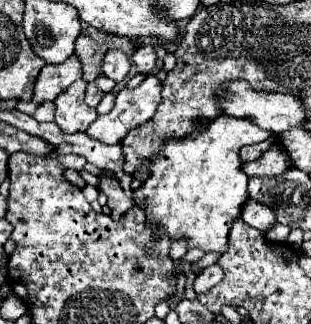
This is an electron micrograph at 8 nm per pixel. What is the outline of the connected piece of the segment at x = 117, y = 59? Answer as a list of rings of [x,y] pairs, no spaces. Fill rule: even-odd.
[[[111,50],[105,56],[105,64],[103,64],[103,74],[115,82],[123,82],[127,80],[127,74],[131,70],[131,60],[125,52],[121,50]]]

